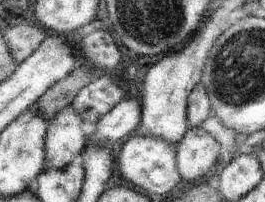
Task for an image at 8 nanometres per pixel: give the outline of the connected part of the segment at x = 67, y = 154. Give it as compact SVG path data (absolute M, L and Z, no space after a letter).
M68 106L48 123L46 169L66 167L82 155L88 144L88 136L82 131L83 122L83 117L72 106Z

